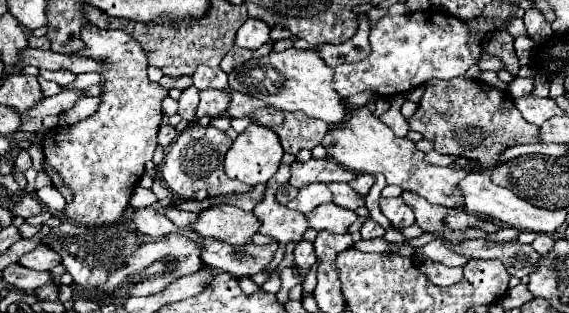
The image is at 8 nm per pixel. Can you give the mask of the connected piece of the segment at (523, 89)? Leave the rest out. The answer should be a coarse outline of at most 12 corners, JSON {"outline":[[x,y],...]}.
{"outline":[[516,78],[510,84],[514,98],[528,96],[534,90],[534,78]]}

